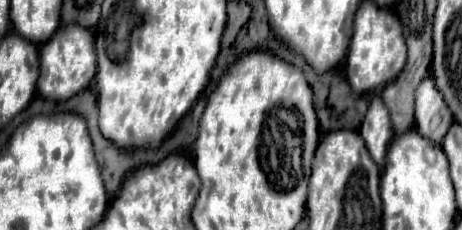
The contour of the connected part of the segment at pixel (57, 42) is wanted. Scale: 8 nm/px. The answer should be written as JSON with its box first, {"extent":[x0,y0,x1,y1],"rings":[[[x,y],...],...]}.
{"extent":[38,26,96,102],"rings":[[[60,26],[60,30],[40,48],[38,92],[46,100],[64,102],[86,90],[96,74],[94,34],[80,26]]]}

